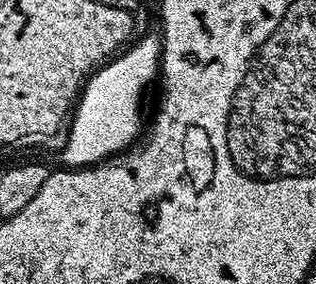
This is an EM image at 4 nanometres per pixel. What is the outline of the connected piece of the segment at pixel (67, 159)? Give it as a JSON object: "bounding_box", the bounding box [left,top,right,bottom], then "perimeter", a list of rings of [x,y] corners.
{"bounding_box":[49,32,161,167],"perimeter":[[[135,32],[133,36],[116,41],[109,52],[109,55],[100,57],[86,75],[82,75],[77,90],[66,98],[62,131],[49,144],[62,167],[92,167],[130,149],[132,138],[142,133],[141,97],[158,77],[161,38]]]}

